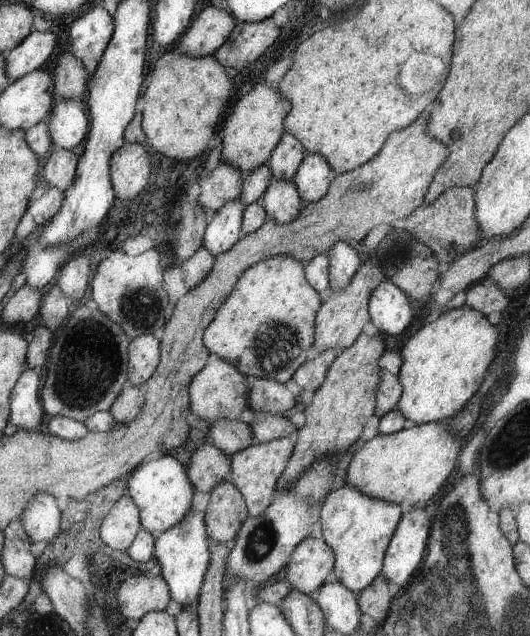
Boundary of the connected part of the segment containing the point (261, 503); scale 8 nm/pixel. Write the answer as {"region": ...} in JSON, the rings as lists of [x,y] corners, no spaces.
{"region":[[[292,436],[268,441],[265,443],[254,444],[243,451],[232,456],[232,472],[226,480],[233,483],[248,507],[250,517],[260,517],[273,502],[277,492],[277,482],[280,480],[282,473],[285,472],[286,465],[293,456],[294,442]]]}

